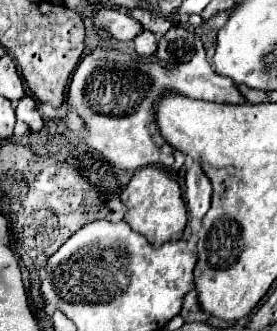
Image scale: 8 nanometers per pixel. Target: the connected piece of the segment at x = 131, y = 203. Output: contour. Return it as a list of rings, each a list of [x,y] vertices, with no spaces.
[[[147,166],[147,168],[137,170],[129,186],[121,194],[121,200],[127,206],[125,222],[137,232],[141,232],[143,236],[147,236],[147,240],[151,240],[153,246],[159,246],[171,240],[173,236],[181,234],[183,228],[187,226],[187,208],[181,198],[179,182],[165,168]]]

